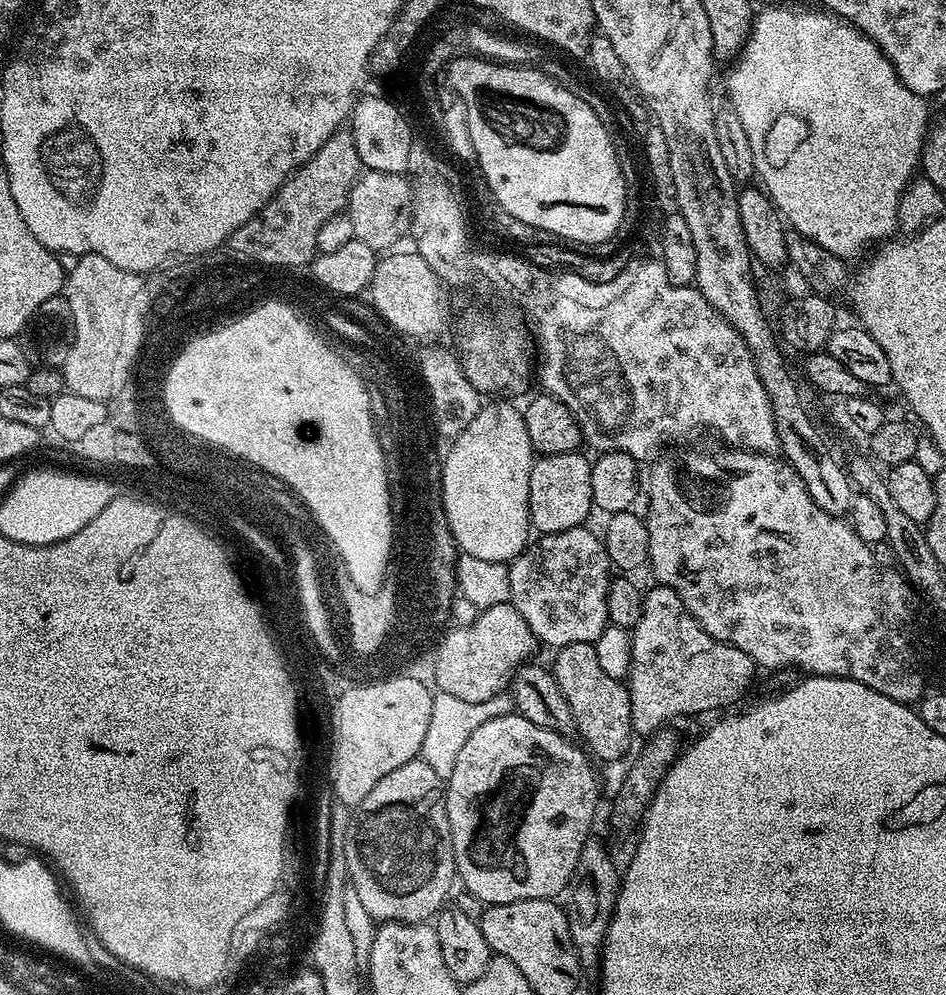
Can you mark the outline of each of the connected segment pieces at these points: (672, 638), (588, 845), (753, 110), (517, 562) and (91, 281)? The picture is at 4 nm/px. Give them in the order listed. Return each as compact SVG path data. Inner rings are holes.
M656 584L644 592L642 618L632 633L632 665L628 671L628 693L630 694L630 722L637 737L647 738L660 731L675 716L696 716L699 712L712 712L715 708L728 710L739 696L748 692L752 684L752 675L758 672L757 665L742 650L721 640L714 639L686 610L682 598L665 584Z
M589 838L582 846L582 854L578 854L575 879L578 883L571 889L571 892L573 891L572 904L576 907L576 916L574 912L570 920L572 941L580 959L581 969L595 969L600 962L608 927L614 914L616 899L620 893L622 872L619 867L616 869L616 864L612 861L607 846L599 844L596 838ZM579 880L580 885L578 885Z
M776 4L773 8L764 8L761 12L759 9L755 13L752 32L740 55L731 61L730 67L732 69L724 80L724 88L728 91L730 102L728 104L733 115L742 122L743 129L746 130L755 164L755 175L761 180L759 183L763 191L772 199L772 205L784 217L787 227L845 262L851 261L851 256L858 255L863 248L871 249L887 241L897 231L900 199L920 168L920 158L926 147L930 127L928 128L929 101L923 96L915 96L901 82L883 50L865 32L859 32L847 20L841 20L827 10L821 10L816 6L791 8L788 4Z
M581 526L578 528L571 528L570 530L545 533L541 535L540 539L536 544L535 542L527 547L526 550L521 552L517 558L511 561L509 568L511 570L510 574L510 588L511 588L511 604L518 610L522 618L525 619L526 624L530 626L530 630L535 634L537 641L539 643L544 643L554 646L553 649L559 650L566 645L573 645L577 642L586 642L587 644L595 643L597 638L599 638L608 626L608 615L606 614L606 594L609 590L609 582L612 577L612 567L609 562L609 556L606 554L604 541L596 533L596 535L587 529L586 526Z
M98 254L80 257L75 269L65 279L70 283L67 301L75 318L74 342L60 369L65 389L82 398L111 401L123 387L126 370L136 354L150 288L146 286L143 275L122 271Z

